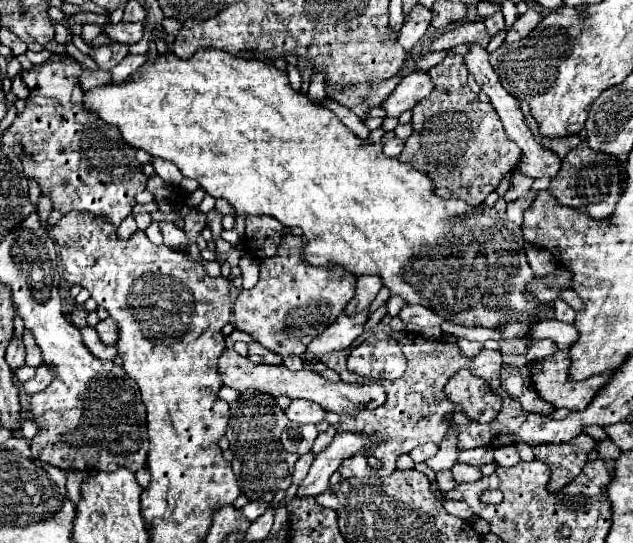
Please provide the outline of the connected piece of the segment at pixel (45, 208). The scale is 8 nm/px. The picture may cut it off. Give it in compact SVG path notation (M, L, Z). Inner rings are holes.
M41 196L39 199L37 214L39 217L39 221L41 223L41 227L46 227L46 221L49 218L49 215L52 211L52 202L49 198Z

